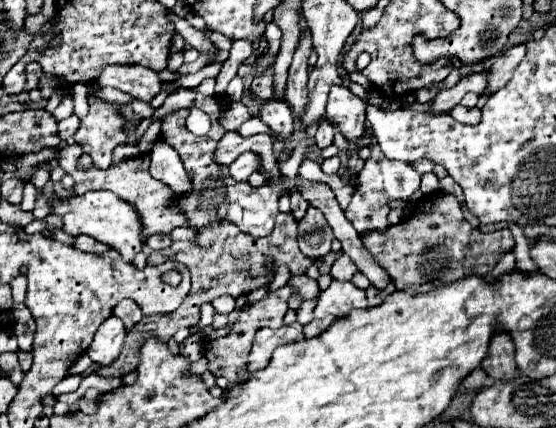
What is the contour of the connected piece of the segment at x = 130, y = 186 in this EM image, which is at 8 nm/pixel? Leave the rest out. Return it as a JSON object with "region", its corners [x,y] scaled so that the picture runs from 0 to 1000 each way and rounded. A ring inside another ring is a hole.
{"region":[[[122,341],[122,346],[115,346],[115,355],[119,355],[119,364],[108,374],[108,388],[119,397],[119,407],[126,407],[137,421],[137,435],[133,435],[137,453],[183,439],[183,444],[198,444],[209,458],[223,463],[230,477],[237,477],[248,491],[255,528],[259,528],[259,556],[266,556],[273,547],[306,547],[320,528],[338,528],[338,509],[317,481],[313,449],[306,449],[306,439],[299,439],[299,430],[291,430],[270,411],[270,402],[266,402],[270,364],[223,369],[191,397],[180,397],[180,393],[147,397],[137,388],[137,364],[133,364],[140,355],[140,341]]]}

